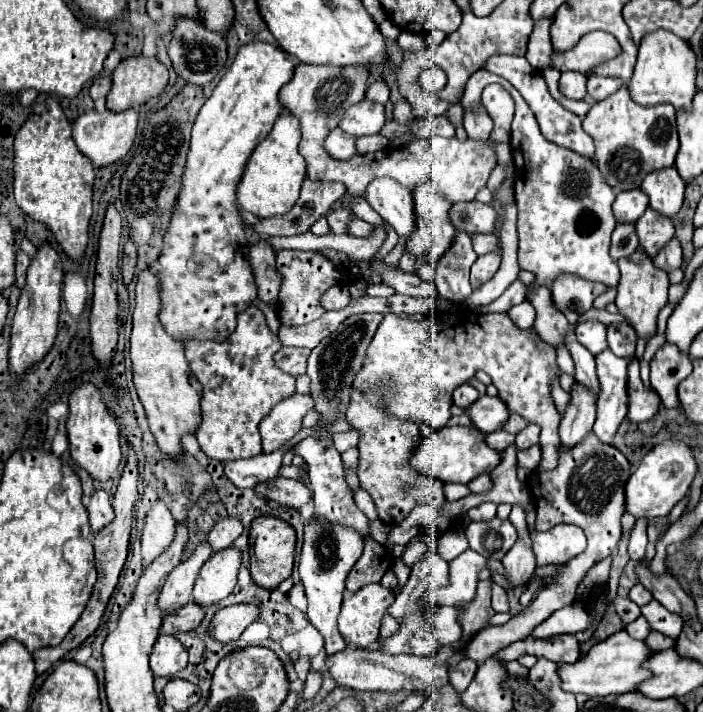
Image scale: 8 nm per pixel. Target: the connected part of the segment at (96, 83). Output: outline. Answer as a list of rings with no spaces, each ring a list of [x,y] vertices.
[[[98,76],[98,78],[94,78],[92,80],[92,84],[90,84],[90,88],[88,88],[88,92],[90,92],[90,98],[92,100],[98,100],[98,98],[104,98],[106,94],[108,94],[108,90],[110,90],[110,76]]]

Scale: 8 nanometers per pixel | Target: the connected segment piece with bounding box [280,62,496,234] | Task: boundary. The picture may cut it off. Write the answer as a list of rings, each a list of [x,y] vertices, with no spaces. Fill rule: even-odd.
[[[298,64],[294,70],[294,76],[288,84],[280,90],[280,104],[288,108],[292,114],[300,118],[302,124],[302,142],[300,142],[300,154],[306,160],[306,174],[312,180],[324,180],[324,182],[344,182],[348,188],[348,194],[342,198],[344,206],[340,210],[328,212],[328,226],[332,234],[344,234],[348,220],[354,216],[350,208],[352,196],[362,196],[364,186],[372,182],[372,178],[378,176],[390,176],[402,186],[412,188],[416,182],[422,180],[436,180],[440,192],[452,200],[452,202],[468,202],[474,200],[476,192],[486,184],[490,172],[496,166],[496,152],[492,142],[480,142],[480,140],[458,140],[454,138],[442,138],[432,136],[428,140],[414,140],[402,148],[388,148],[380,150],[376,154],[364,154],[364,156],[352,156],[350,160],[334,160],[326,154],[322,142],[324,134],[332,130],[332,126],[338,126],[344,110],[348,106],[360,102],[368,88],[368,70],[364,66],[316,66],[316,64]]]

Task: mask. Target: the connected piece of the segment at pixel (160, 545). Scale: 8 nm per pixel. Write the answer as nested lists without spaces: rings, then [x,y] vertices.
[[[156,500],[148,514],[144,516],[142,526],[142,558],[144,566],[162,554],[174,538],[174,518],[162,500]]]

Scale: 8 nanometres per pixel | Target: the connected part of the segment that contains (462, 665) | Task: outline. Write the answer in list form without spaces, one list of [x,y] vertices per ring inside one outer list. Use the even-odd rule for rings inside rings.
[[[462,658],[462,660],[456,660],[448,666],[448,674],[450,674],[450,684],[456,692],[464,692],[468,688],[468,684],[472,682],[474,674],[476,674],[476,668],[478,664],[472,662],[470,658]]]

